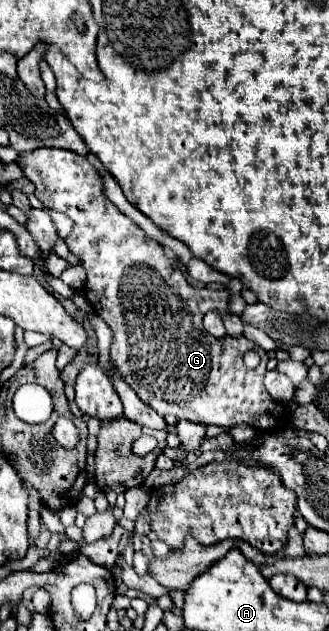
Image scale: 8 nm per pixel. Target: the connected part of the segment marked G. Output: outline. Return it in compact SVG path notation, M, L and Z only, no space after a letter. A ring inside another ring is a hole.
M40 148L34 152L22 152L18 164L24 168L24 176L34 182L36 198L48 210L64 212L74 220L72 232L64 240L70 252L80 260L86 270L84 294L94 306L96 314L114 332L110 360L120 370L128 386L136 390L136 396L156 410L160 416L172 414L178 420L216 424L224 430L244 422L254 428L280 432L288 422L290 414L286 406L274 402L264 388L264 372L268 356L262 348L240 338L214 338L202 326L202 318L210 310L226 310L230 294L220 290L198 290L186 282L182 272L176 268L174 258L170 258L164 248L148 238L128 216L124 216L102 192L102 180L98 172L88 164L88 160L76 152L58 148ZM256 350L260 354L260 364L250 370L244 366L244 354Z

